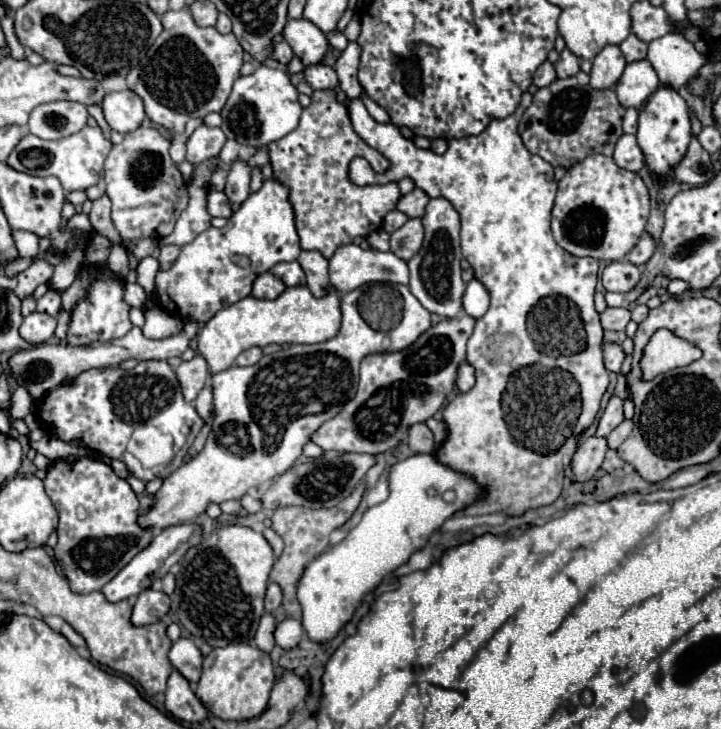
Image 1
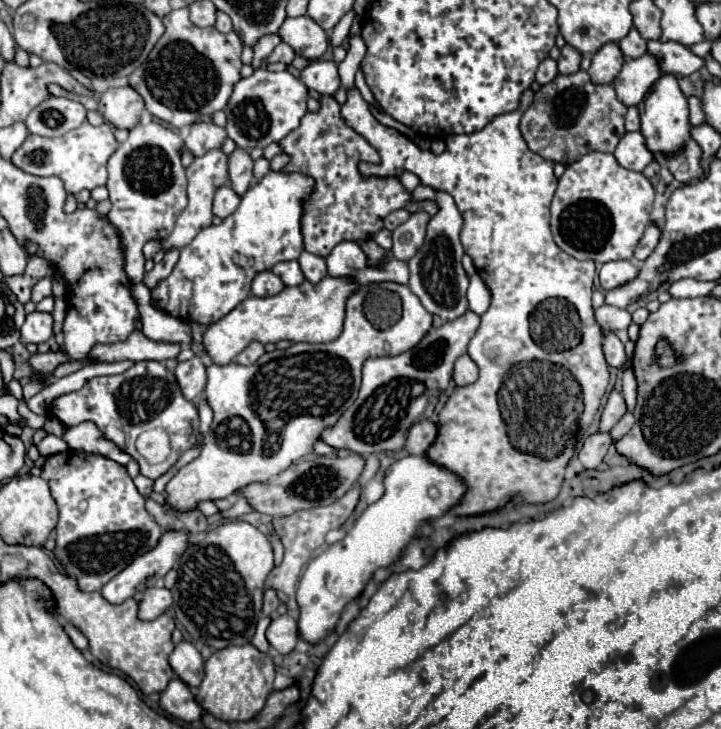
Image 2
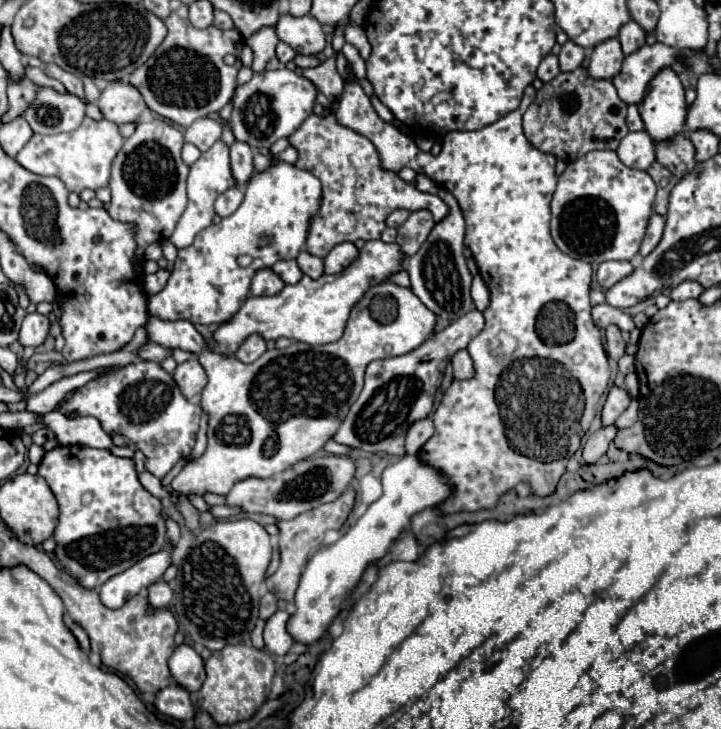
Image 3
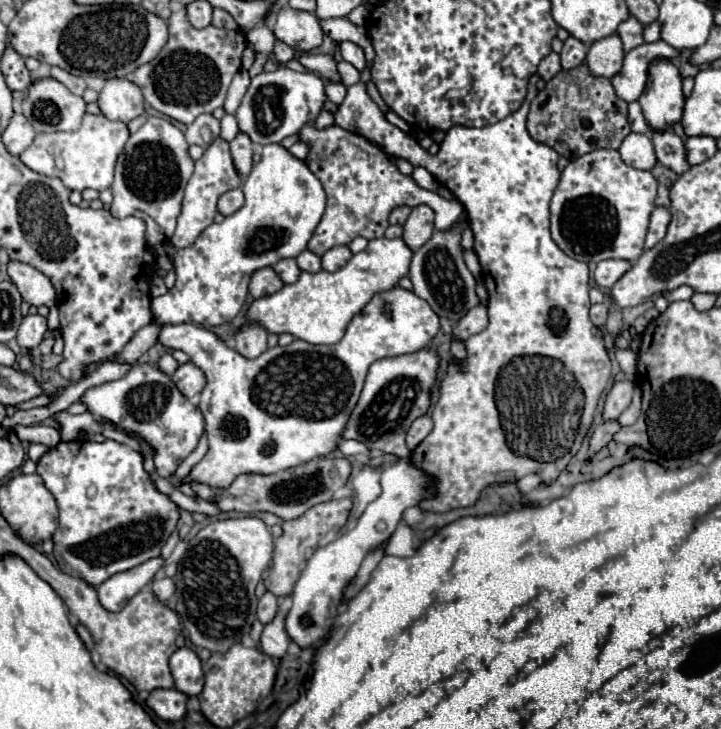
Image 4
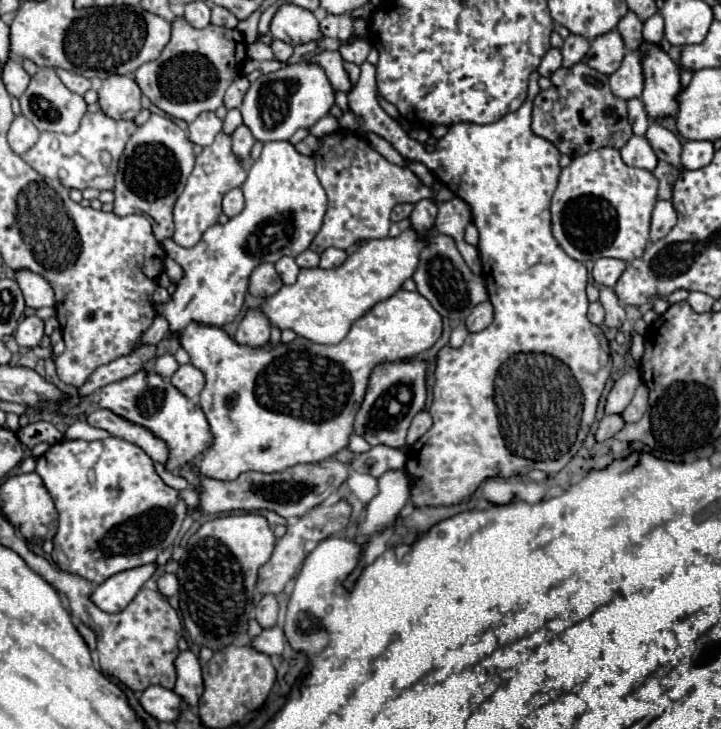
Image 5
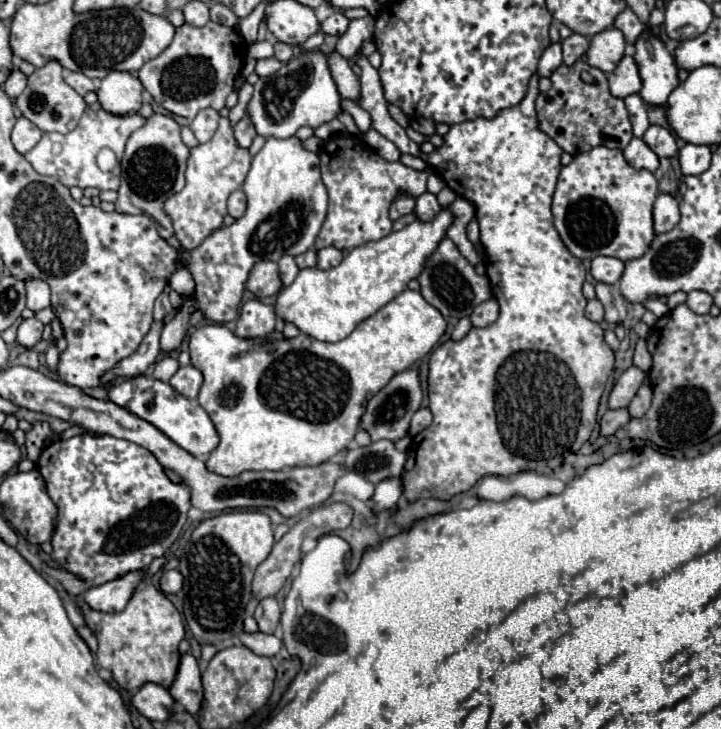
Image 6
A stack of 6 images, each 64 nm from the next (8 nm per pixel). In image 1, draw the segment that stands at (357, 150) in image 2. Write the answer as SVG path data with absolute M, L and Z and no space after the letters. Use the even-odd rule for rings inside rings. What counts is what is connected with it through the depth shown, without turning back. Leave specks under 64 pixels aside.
M316 90L312 104L304 108L300 116L298 128L266 148L270 152L274 178L292 188L290 202L296 212L296 230L302 248L318 250L324 258L330 258L338 246L378 230L384 216L394 210L402 198L396 182L386 184L386 190L366 190L366 186L350 182L348 166L356 156L366 158L376 172L384 172L388 162L354 132L346 104L336 100L334 90Z

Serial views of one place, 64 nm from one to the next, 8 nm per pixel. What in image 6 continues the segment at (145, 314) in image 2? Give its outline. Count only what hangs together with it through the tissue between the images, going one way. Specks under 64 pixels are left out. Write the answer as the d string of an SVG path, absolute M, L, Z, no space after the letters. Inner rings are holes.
M404 290L398 294L374 316L360 322L348 338L336 344L312 340L304 334L302 338L296 336L284 340L282 332L270 332L264 340L248 340L236 336L224 324L206 324L198 328L190 336L192 364L204 374L198 402L208 412L220 434L218 448L206 460L208 470L220 476L238 476L246 470L316 466L330 460L352 444L368 398L380 392L380 388L384 388L392 376L408 370L416 360L424 358L436 346L444 330L446 320L442 314L432 304L428 304L420 292L414 290Z

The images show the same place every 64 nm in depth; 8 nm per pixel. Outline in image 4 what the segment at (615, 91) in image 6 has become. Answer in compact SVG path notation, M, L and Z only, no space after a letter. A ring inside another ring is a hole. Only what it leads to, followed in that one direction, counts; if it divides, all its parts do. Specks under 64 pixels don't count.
M658 40L654 44L642 44L634 50L630 50L624 58L622 70L612 76L612 86L616 90L616 96L620 96L626 102L634 102L640 98L640 94L646 88L646 78L648 78L648 66L654 58L672 58L678 56L680 52L666 44L664 40Z

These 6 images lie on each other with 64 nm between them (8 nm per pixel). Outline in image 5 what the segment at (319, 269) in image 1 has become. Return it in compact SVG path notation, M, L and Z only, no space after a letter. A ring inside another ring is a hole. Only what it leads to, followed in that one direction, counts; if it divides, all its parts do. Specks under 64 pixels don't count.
M306 250L300 256L296 256L296 264L300 268L318 268L318 260L320 260L318 254L312 252L312 250Z

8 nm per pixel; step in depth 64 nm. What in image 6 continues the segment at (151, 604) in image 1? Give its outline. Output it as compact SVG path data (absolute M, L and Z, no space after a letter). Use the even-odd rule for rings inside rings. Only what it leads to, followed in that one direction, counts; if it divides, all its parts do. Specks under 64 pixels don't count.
M166 570L160 578L160 588L166 594L176 594L182 588L182 582L184 582L184 578L180 576L178 570Z

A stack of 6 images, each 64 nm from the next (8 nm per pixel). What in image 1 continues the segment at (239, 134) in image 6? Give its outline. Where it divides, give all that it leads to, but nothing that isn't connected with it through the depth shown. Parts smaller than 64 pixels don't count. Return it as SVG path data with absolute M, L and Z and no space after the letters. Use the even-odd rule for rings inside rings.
M238 158L228 166L228 178L226 178L226 194L232 202L232 208L236 210L242 200L248 198L250 194L250 166L246 160Z

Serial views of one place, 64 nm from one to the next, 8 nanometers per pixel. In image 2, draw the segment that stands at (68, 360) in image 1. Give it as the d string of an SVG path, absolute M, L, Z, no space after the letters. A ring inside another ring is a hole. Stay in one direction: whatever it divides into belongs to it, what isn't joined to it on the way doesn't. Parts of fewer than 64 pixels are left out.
M134 330L132 336L128 336L124 342L116 344L98 344L92 348L90 358L96 358L100 362L118 362L118 360L168 360L176 358L180 352L180 344L166 344L166 342L154 342L148 340L140 330ZM56 350L56 352L44 352L44 354L36 354L36 356L32 356L32 360L30 360L30 366L34 368L34 374L46 374L48 378L48 382L54 382L52 378L50 378L50 372L58 366L58 364L62 364L62 362L68 362L68 358L66 358L66 354L62 352L62 350Z

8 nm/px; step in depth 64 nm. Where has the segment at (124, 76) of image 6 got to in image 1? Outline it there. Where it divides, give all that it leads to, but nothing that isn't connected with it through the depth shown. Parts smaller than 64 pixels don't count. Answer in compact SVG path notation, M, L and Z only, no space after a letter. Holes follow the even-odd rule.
M132 90L106 94L102 100L102 110L110 128L122 134L136 130L146 116L140 96L136 96Z

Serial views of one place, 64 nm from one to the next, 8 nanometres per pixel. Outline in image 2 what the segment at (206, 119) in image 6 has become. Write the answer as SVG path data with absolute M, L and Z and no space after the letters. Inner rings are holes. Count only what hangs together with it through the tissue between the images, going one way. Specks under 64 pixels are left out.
M196 122L190 126L184 144L196 154L196 156L204 156L208 150L212 148L220 148L224 144L226 132L224 128L216 126L214 122Z

